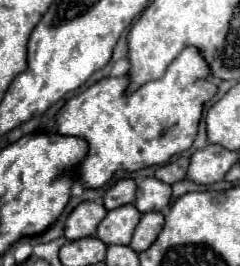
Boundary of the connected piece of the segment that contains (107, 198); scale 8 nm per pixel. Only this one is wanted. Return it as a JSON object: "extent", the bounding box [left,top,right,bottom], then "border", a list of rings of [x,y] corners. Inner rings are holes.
{"extent":[103,178,135,210],"border":[[[121,178],[117,180],[103,196],[103,202],[105,202],[105,208],[107,210],[113,210],[113,208],[119,208],[123,204],[131,204],[133,198],[135,198],[135,180],[131,178]]]}

